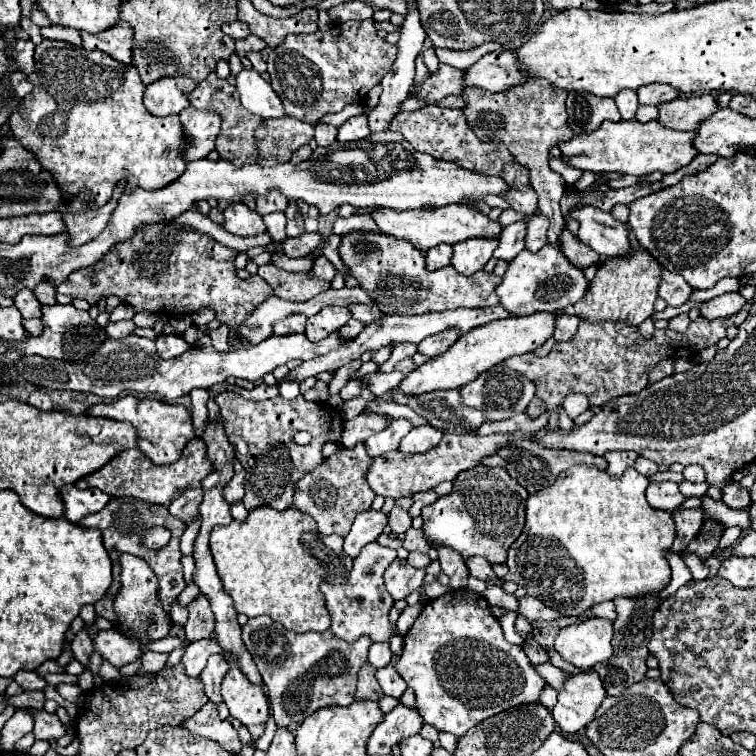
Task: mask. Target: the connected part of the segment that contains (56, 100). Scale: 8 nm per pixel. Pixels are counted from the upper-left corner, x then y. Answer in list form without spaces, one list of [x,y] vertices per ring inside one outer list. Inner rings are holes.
[[[43,41],[41,45],[35,47],[35,71],[27,77],[31,83],[33,83],[33,91],[21,101],[19,109],[15,113],[9,115],[9,127],[13,131],[13,135],[21,141],[21,145],[29,151],[33,151],[39,159],[39,163],[49,171],[53,173],[55,181],[59,183],[61,191],[65,191],[65,195],[81,195],[85,189],[91,193],[91,197],[87,197],[91,201],[91,205],[103,205],[105,201],[111,199],[111,193],[113,193],[113,187],[119,179],[125,179],[127,177],[127,189],[139,185],[147,191],[153,191],[153,189],[161,189],[165,187],[165,183],[171,183],[173,179],[177,179],[177,175],[181,175],[181,171],[185,169],[185,161],[179,157],[179,149],[181,149],[181,123],[179,123],[179,117],[177,115],[171,115],[171,117],[155,117],[151,115],[145,105],[143,105],[143,91],[145,91],[145,85],[141,83],[139,79],[139,73],[133,65],[125,65],[121,61],[115,61],[113,57],[109,57],[107,53],[103,51],[87,51],[83,47],[77,47],[77,45],[71,45],[71,43],[65,43],[65,41]]]

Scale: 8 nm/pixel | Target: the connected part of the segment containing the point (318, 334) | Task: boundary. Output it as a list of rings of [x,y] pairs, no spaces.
[[[323,307],[317,315],[307,319],[305,335],[309,341],[321,341],[329,333],[341,329],[351,319],[351,311],[347,307]]]

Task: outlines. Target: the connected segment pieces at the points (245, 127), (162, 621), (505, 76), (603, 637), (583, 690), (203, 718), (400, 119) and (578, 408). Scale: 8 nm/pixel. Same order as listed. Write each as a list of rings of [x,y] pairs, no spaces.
[[[209,73],[209,77],[205,81],[201,81],[189,95],[189,103],[195,109],[203,109],[203,111],[215,111],[221,117],[221,135],[215,141],[215,149],[221,157],[241,165],[241,163],[257,163],[257,155],[259,149],[255,145],[255,129],[261,127],[261,123],[265,123],[261,117],[249,113],[245,107],[241,107],[237,89],[233,85],[229,85],[225,79],[219,79],[217,73]]]
[[[123,553],[119,557],[119,563],[121,563],[121,589],[117,591],[115,603],[113,603],[113,609],[117,615],[115,629],[119,633],[125,633],[125,637],[137,641],[139,647],[145,647],[149,641],[167,637],[171,631],[171,619],[169,619],[169,613],[163,609],[163,603],[159,597],[157,575],[149,567],[149,563],[145,563],[145,559],[129,555],[129,553]]]
[[[505,51],[505,53],[487,53],[475,65],[471,65],[465,71],[463,87],[479,87],[479,89],[487,89],[487,91],[503,91],[505,87],[511,87],[513,83],[523,83],[523,81],[527,81],[527,79],[521,79],[521,75],[517,75],[517,61],[515,61],[513,51]]]
[[[591,617],[561,629],[555,639],[555,649],[575,667],[593,667],[613,655],[611,637],[613,623],[609,619]]]
[[[595,671],[577,673],[559,689],[559,701],[551,715],[563,731],[575,733],[595,719],[595,711],[605,697],[605,687]]]
[[[207,701],[193,717],[185,719],[181,727],[191,731],[193,735],[201,735],[221,743],[227,751],[233,751],[233,755],[241,753],[241,739],[237,729],[229,721],[219,719],[217,705],[211,701]]]
[[[425,105],[423,109],[409,111],[409,113],[401,111],[391,119],[389,131],[401,133],[405,137],[405,141],[409,141],[413,145],[415,151],[429,153],[433,159],[453,161],[453,163],[457,163],[465,169],[471,169],[471,171],[481,171],[485,175],[503,177],[507,183],[513,183],[513,191],[509,191],[509,195],[503,195],[503,199],[515,211],[519,211],[523,215],[533,215],[533,211],[537,209],[537,193],[527,185],[529,171],[513,159],[513,155],[509,153],[507,147],[479,141],[473,135],[473,131],[469,131],[465,117],[461,115],[459,109],[441,109],[437,105]]]
[[[573,393],[573,395],[569,395],[569,397],[563,401],[563,409],[565,409],[565,413],[567,413],[571,419],[579,417],[583,411],[587,411],[587,407],[589,407],[589,401],[587,401],[587,397],[581,395],[581,393]]]

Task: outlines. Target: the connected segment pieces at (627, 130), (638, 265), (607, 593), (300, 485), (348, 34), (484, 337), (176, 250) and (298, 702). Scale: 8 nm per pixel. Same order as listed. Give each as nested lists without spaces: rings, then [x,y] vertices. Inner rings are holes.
[[[635,119],[631,121],[603,121],[599,129],[591,133],[575,135],[573,139],[559,143],[561,159],[577,169],[583,171],[619,171],[625,175],[647,175],[653,171],[661,173],[673,173],[681,167],[685,167],[695,155],[695,147],[691,145],[691,131],[675,131],[661,127],[657,121],[639,123]]]
[[[643,247],[631,249],[627,255],[607,257],[597,269],[589,291],[573,307],[567,307],[565,313],[575,313],[587,321],[623,321],[629,325],[639,325],[653,313],[653,303],[657,299],[657,289],[661,283],[661,265],[657,259]]]
[[[575,465],[567,471],[563,471],[559,475],[559,479],[549,485],[549,487],[543,487],[535,493],[529,495],[527,499],[527,521],[525,521],[525,527],[523,527],[523,533],[517,537],[517,541],[509,547],[509,557],[507,557],[507,567],[509,567],[509,573],[505,577],[505,581],[515,581],[517,585],[525,587],[529,595],[541,599],[547,607],[553,607],[565,615],[581,615],[585,609],[589,609],[591,605],[595,603],[601,603],[601,601],[611,601],[615,597],[637,597],[637,595],[643,595],[643,593],[659,593],[661,589],[665,589],[669,585],[669,579],[671,579],[671,569],[667,565],[667,559],[663,555],[665,549],[669,549],[675,541],[675,527],[673,527],[673,515],[669,511],[659,511],[659,509],[653,509],[647,499],[645,499],[645,489],[647,489],[649,481],[645,475],[641,475],[639,471],[635,471],[633,467],[629,467],[621,477],[613,477],[597,467],[591,467],[591,465]]]
[[[357,443],[353,449],[347,449],[347,447],[339,449],[335,455],[325,457],[323,463],[319,463],[313,471],[305,473],[297,481],[293,505],[301,513],[313,517],[313,521],[317,523],[317,529],[323,535],[337,533],[345,537],[357,513],[369,511],[375,499],[375,493],[373,489],[369,489],[369,483],[367,483],[367,471],[371,465],[373,465],[373,457],[367,453],[365,443]]]
[[[371,19],[345,21],[333,25],[329,31],[309,35],[293,33],[281,45],[267,51],[267,71],[275,93],[283,101],[285,115],[313,125],[325,113],[337,113],[345,105],[361,103],[369,89],[381,83],[397,55],[397,47],[377,35]]]
[[[533,313],[533,315],[525,315],[525,317],[509,317],[505,321],[481,325],[475,331],[461,335],[453,343],[453,347],[449,347],[449,351],[429,359],[427,363],[423,363],[415,371],[411,371],[401,381],[399,389],[403,395],[409,395],[409,397],[425,395],[427,391],[439,391],[439,389],[459,389],[461,385],[477,379],[483,371],[505,361],[507,357],[529,353],[529,351],[535,351],[539,345],[543,345],[555,329],[555,317],[557,317],[557,313],[553,313],[553,315]]]
[[[173,221],[145,225],[95,265],[73,271],[57,291],[89,303],[97,303],[103,295],[117,295],[123,303],[133,305],[135,311],[151,311],[165,317],[189,315],[201,307],[209,307],[221,323],[235,329],[253,311],[253,305],[274,295],[270,285],[258,275],[246,280],[235,275],[233,265],[237,254],[236,250],[190,227],[179,227],[175,233]]]
[[[267,615],[249,619],[241,627],[241,637],[263,677],[273,719],[279,727],[303,721],[321,707],[349,705],[357,689],[357,671],[367,661],[367,651],[371,647],[371,641],[365,637],[357,643],[345,643],[331,631],[299,635],[295,631],[287,631]],[[305,685],[307,691],[303,691]]]

